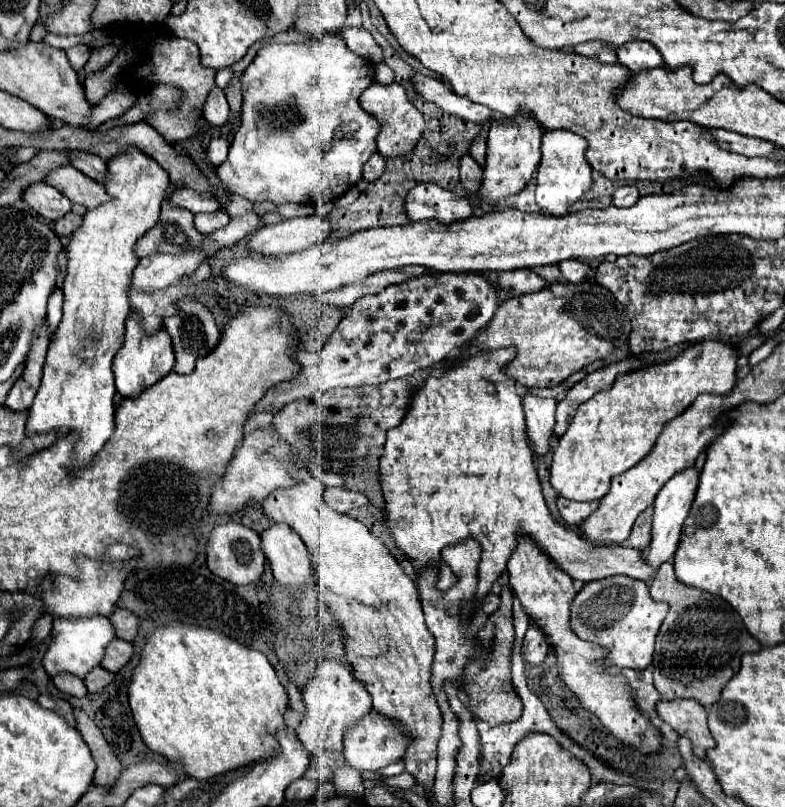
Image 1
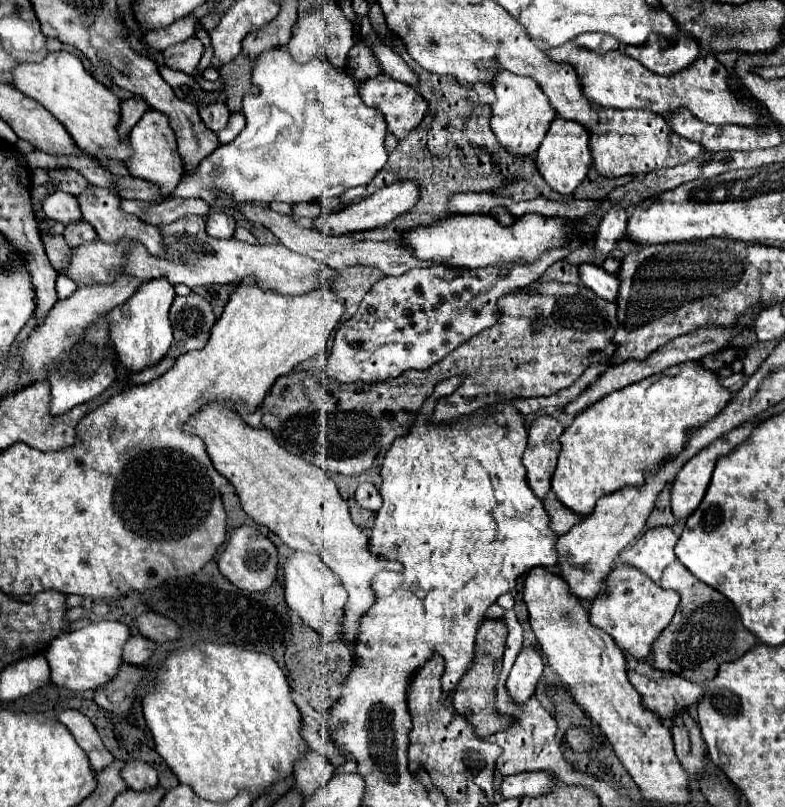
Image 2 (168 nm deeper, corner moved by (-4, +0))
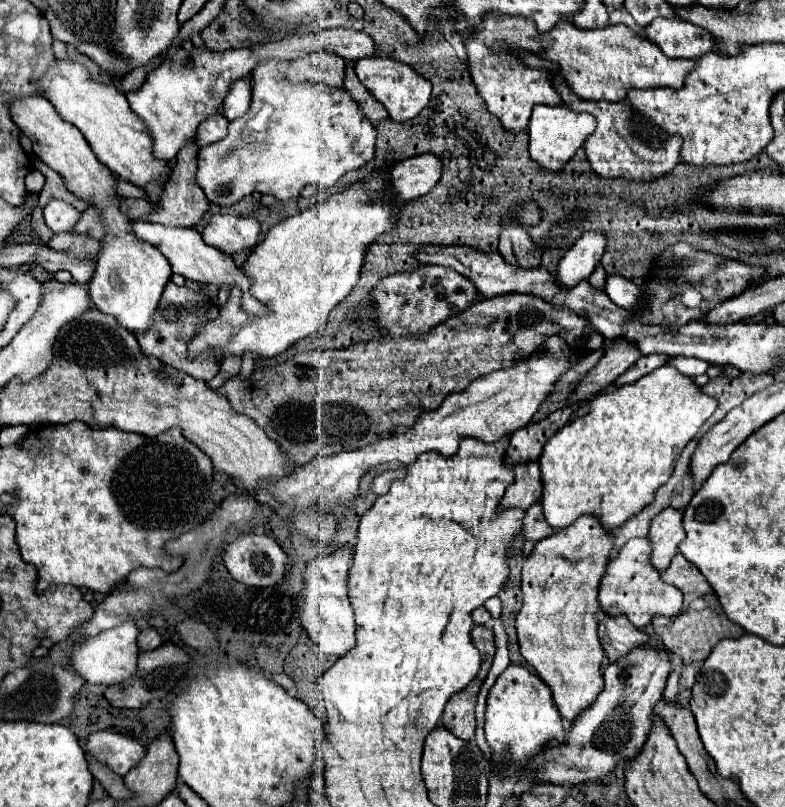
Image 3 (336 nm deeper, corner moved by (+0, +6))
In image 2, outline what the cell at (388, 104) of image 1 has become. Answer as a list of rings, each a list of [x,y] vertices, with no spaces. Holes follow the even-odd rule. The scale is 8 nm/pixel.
[[[387,74],[367,78],[361,82],[359,88],[365,104],[383,112],[387,130],[397,136],[397,140],[405,138],[405,134],[417,128],[427,114],[429,106],[423,96],[413,86],[389,78]]]

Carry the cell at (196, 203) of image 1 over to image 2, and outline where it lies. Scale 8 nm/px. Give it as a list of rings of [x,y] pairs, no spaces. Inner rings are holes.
[[[167,198],[161,204],[145,204],[145,202],[137,202],[137,200],[121,200],[121,206],[129,214],[135,214],[143,222],[149,222],[149,224],[155,224],[155,226],[169,224],[169,222],[179,220],[179,218],[189,216],[189,214],[207,216],[209,210],[211,210],[211,206],[201,198]]]

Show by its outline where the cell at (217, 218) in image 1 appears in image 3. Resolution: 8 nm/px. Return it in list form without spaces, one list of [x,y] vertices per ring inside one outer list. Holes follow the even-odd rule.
[[[215,214],[203,230],[203,240],[235,256],[259,242],[259,222],[253,218]]]

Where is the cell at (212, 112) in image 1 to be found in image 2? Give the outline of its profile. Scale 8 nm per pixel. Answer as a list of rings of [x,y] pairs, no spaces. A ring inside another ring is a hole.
[[[213,102],[213,104],[201,106],[201,108],[199,108],[199,116],[201,116],[201,120],[207,124],[209,130],[219,132],[219,130],[227,124],[231,112],[229,112],[229,108],[227,108],[223,102]]]

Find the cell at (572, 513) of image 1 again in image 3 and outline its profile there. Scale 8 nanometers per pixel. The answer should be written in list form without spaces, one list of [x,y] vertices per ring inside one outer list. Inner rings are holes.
[[[533,504],[527,512],[525,512],[525,520],[523,520],[523,532],[521,538],[523,540],[531,540],[531,542],[539,542],[541,538],[547,538],[549,534],[553,534],[555,530],[549,528],[549,524],[543,518],[541,512],[541,504]]]

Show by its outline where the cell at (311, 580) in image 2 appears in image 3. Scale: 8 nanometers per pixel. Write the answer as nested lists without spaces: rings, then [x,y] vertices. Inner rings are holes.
[[[343,546],[337,554],[311,560],[305,570],[301,624],[311,636],[311,640],[325,654],[333,656],[343,656],[355,644],[355,620],[353,620],[353,608],[347,600],[347,584],[345,584],[351,560],[353,560],[353,548]]]

